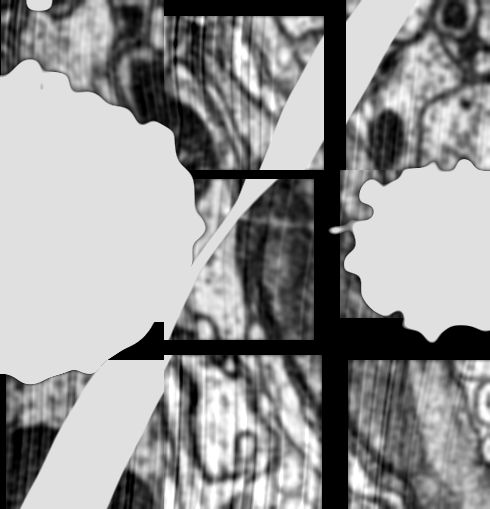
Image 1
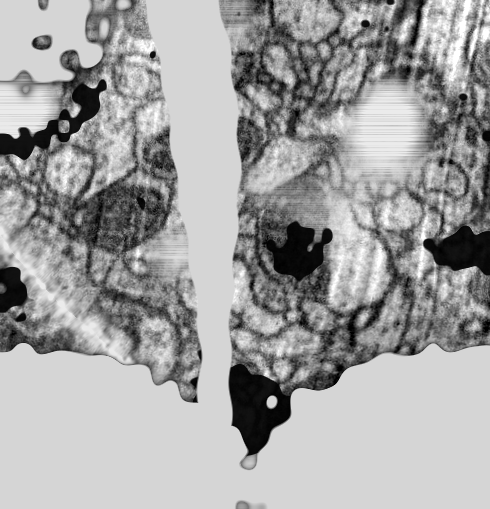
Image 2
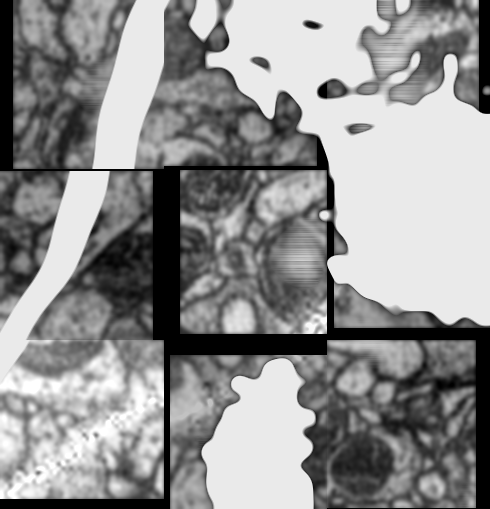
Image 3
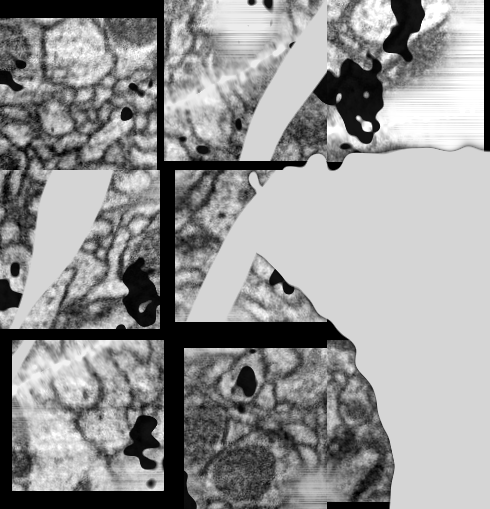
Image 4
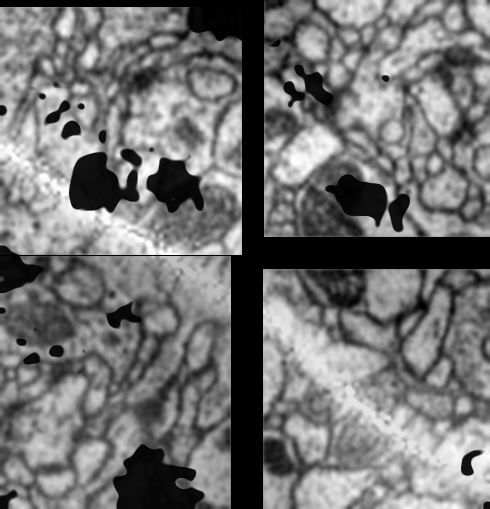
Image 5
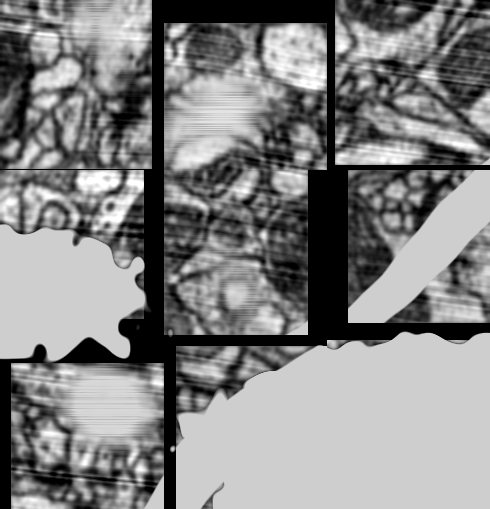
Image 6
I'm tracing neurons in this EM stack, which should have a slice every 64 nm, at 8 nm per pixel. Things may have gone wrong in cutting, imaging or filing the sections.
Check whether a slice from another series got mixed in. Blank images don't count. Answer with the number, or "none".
1

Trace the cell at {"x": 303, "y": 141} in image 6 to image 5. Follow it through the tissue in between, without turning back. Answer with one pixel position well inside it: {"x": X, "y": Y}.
{"x": 312, "y": 44}

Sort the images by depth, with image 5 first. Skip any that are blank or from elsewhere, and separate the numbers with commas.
5, 2, 4, 3, 6

